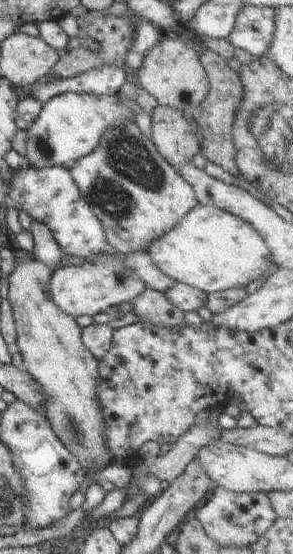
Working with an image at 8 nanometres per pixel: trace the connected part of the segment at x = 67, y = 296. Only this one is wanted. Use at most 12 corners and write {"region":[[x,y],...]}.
{"region":[[122,253],[54,269],[68,316],[108,313],[146,289]]}

